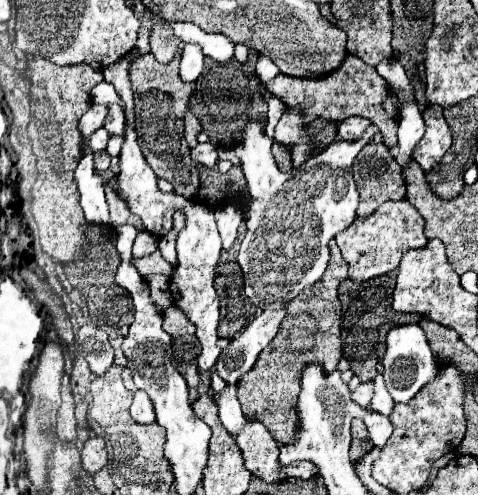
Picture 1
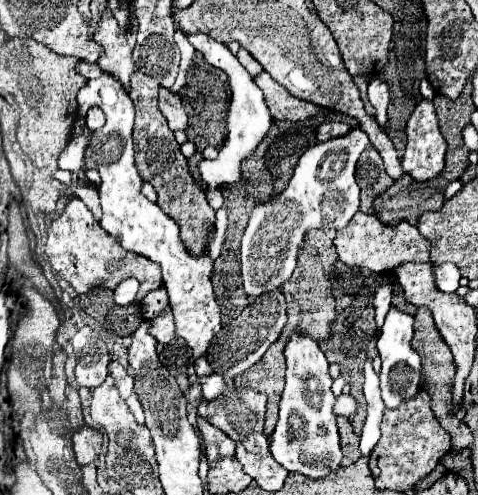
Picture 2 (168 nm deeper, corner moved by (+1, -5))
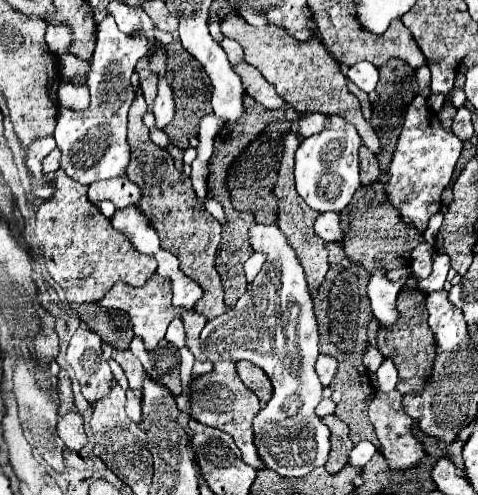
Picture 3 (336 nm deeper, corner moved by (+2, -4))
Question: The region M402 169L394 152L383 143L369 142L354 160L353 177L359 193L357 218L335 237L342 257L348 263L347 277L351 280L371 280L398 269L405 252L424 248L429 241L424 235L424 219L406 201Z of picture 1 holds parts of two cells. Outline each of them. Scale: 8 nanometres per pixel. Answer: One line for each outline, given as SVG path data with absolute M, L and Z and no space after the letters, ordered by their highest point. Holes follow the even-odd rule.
M369 142L362 148L353 163L353 177L359 193L357 217L370 216L382 204L389 201L399 201L406 197L402 169L394 157L394 152L383 143Z
M406 197L382 204L370 216L357 217L335 237L344 261L348 263L347 277L351 280L374 279L398 269L402 256L412 249L424 248L429 240L424 235L424 219Z

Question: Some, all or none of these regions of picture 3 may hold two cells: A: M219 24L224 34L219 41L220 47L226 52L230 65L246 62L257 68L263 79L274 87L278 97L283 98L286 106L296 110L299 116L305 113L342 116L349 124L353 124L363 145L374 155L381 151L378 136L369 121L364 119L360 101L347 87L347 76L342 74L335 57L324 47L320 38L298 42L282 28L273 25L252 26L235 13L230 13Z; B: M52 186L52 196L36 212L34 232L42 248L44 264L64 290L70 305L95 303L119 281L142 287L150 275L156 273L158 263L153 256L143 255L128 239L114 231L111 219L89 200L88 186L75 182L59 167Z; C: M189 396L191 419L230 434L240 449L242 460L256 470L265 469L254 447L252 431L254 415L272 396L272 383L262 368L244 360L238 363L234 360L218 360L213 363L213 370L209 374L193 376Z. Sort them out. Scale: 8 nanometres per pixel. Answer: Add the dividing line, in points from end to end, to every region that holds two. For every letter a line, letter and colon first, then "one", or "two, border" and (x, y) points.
A: two, border (224, 37), (233, 39), (239, 45), (243, 61)
B: one
C: two, border (237, 363), (236, 370), (239, 379), (258, 398), (262, 405)

